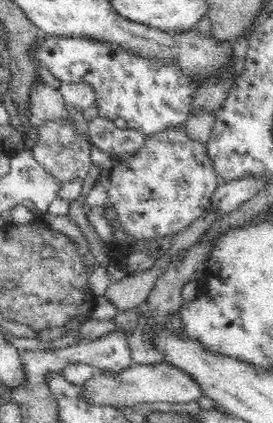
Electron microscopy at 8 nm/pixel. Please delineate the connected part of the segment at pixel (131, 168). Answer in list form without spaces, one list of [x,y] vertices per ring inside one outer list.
[[[182,126],[145,137],[141,150],[131,153],[125,161],[116,160],[113,163],[109,180],[108,208],[115,210],[116,222],[120,228],[137,240],[155,240],[183,232],[210,208],[211,195],[220,183],[207,154],[206,144],[191,140]]]

